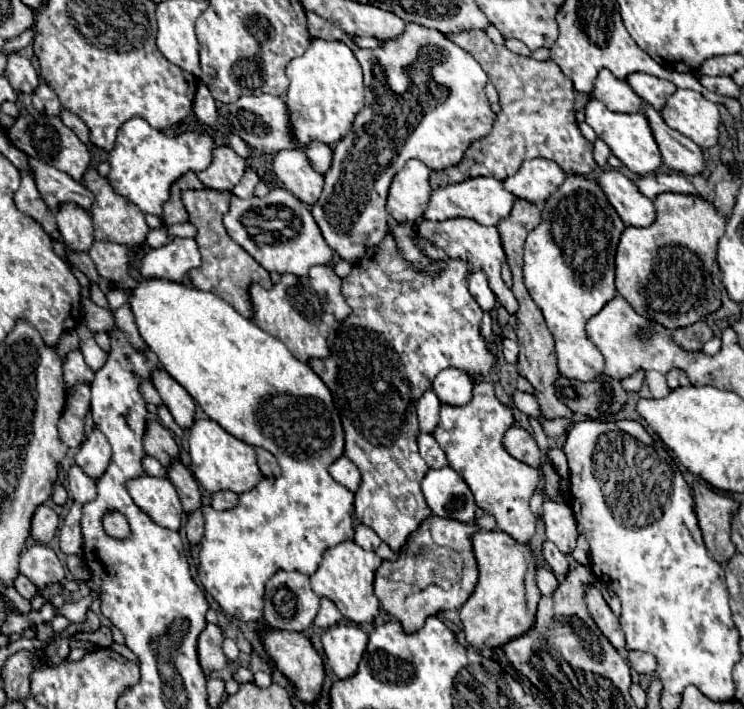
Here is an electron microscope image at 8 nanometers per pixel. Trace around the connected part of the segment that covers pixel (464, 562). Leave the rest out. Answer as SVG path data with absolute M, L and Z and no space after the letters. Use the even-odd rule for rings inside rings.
M430 516L410 534L396 562L382 562L374 580L376 598L406 632L420 630L426 618L436 616L442 610L458 610L470 598L478 582L478 568L472 552L472 536L478 530L480 526L476 522L466 524Z

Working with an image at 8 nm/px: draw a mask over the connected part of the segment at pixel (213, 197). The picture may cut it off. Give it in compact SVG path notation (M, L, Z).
M184 190L182 200L190 214L190 222L198 228L196 242L198 242L198 248L202 254L202 266L188 274L190 280L194 282L194 286L198 290L218 294L244 318L254 318L248 288L254 282L258 282L264 288L270 288L272 280L270 280L270 274L246 250L242 250L236 242L232 242L230 236L226 234L222 216L228 212L228 194L218 192L218 190Z

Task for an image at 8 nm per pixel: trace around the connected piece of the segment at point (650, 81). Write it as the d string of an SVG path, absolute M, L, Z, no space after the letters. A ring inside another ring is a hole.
M634 72L626 78L632 86L632 90L642 98L646 100L654 110L662 110L668 96L674 94L676 86L668 80L662 80L662 78L656 78L652 74L642 74L642 72Z

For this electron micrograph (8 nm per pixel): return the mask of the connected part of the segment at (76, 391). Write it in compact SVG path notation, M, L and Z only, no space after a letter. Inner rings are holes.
M76 384L68 392L64 414L58 422L58 432L68 448L78 448L84 438L86 414L90 410L91 390L86 384Z

